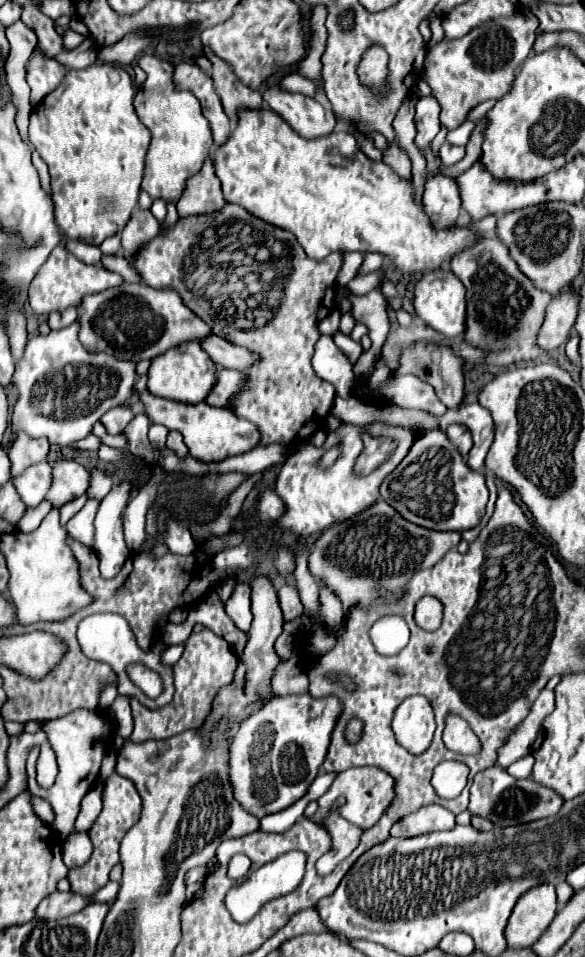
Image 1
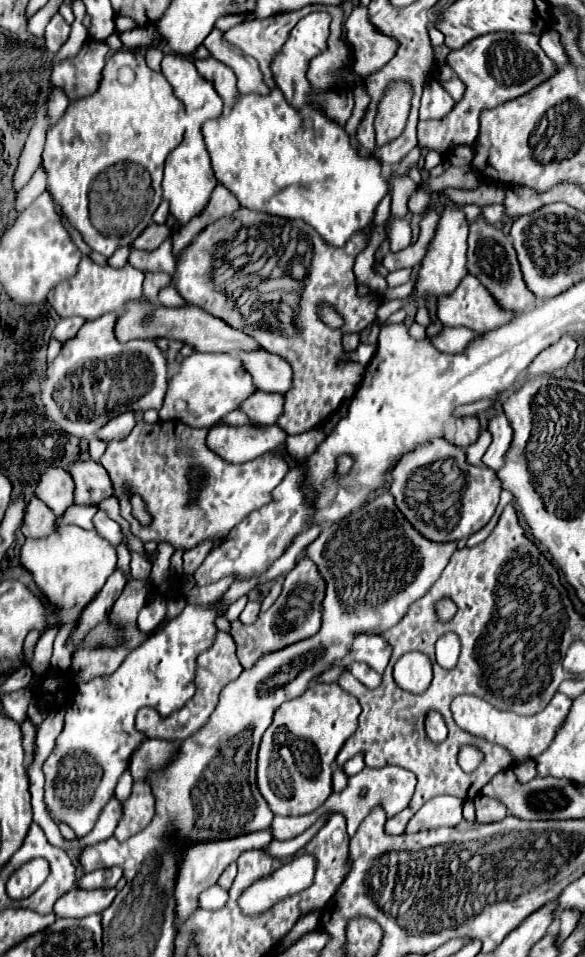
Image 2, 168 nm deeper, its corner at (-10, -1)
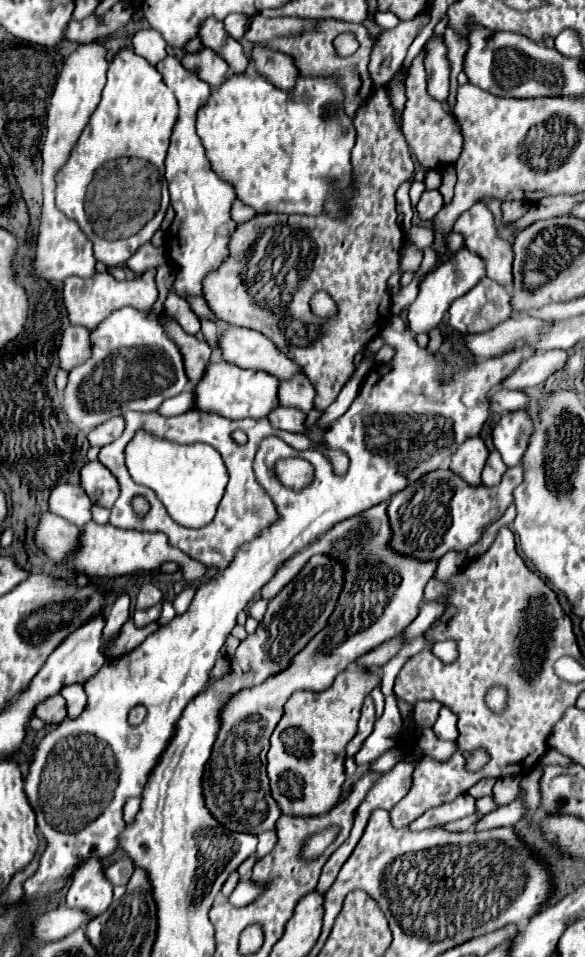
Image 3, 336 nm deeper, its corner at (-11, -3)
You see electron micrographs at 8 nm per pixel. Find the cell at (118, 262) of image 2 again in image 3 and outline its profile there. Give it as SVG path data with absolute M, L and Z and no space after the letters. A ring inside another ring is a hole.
M150 242L140 246L140 250L126 262L130 270L134 272L146 272L150 268L158 268L160 264L166 264L166 250L164 248L156 248Z

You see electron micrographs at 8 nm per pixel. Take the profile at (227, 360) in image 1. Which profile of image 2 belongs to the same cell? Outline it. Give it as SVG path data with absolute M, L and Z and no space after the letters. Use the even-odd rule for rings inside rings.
M263 348L259 352L239 352L243 366L251 372L257 388L265 392L285 394L291 386L291 366L281 358Z

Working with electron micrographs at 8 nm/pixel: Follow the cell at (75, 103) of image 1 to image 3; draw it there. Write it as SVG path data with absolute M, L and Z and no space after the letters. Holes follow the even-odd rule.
M120 50L108 66L108 82L96 112L56 176L56 206L68 218L76 220L82 232L92 240L98 262L106 266L126 262L142 244L150 242L160 228L170 206L164 161L176 116L176 96L162 82L158 70L132 50ZM134 208L140 220L152 216L138 230L134 230L134 218L120 222L120 216L128 216L128 210ZM142 210L146 210L146 214Z

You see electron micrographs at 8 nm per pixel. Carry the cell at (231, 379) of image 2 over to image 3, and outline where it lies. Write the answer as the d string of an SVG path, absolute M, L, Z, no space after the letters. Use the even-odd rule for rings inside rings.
M230 362L208 364L204 378L194 388L196 408L218 412L234 420L236 418L266 418L266 414L270 414L276 406L280 406L278 386L280 386L280 380L262 370L246 370Z

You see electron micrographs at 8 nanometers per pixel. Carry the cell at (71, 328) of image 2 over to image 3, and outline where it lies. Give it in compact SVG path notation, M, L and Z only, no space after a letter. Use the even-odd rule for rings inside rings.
M68 326L58 350L60 368L64 372L70 372L72 368L84 364L90 358L90 352L92 352L90 332L82 326Z

